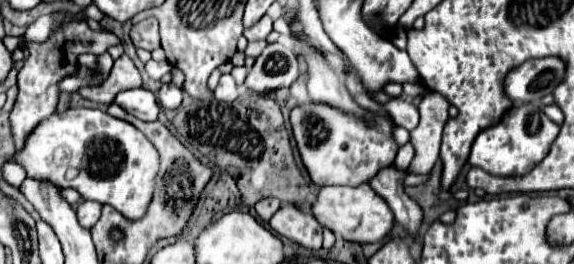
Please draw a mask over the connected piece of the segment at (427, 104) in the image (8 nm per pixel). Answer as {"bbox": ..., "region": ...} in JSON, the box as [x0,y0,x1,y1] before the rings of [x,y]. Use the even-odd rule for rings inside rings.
{"bbox":[409,89,449,173],"region":[[[423,89],[423,99],[417,105],[419,111],[419,125],[411,131],[411,143],[415,147],[415,159],[409,165],[411,173],[429,173],[439,157],[439,143],[441,131],[445,121],[449,119],[449,101],[439,93],[429,93]],[[429,93],[429,95],[427,95]]]}

